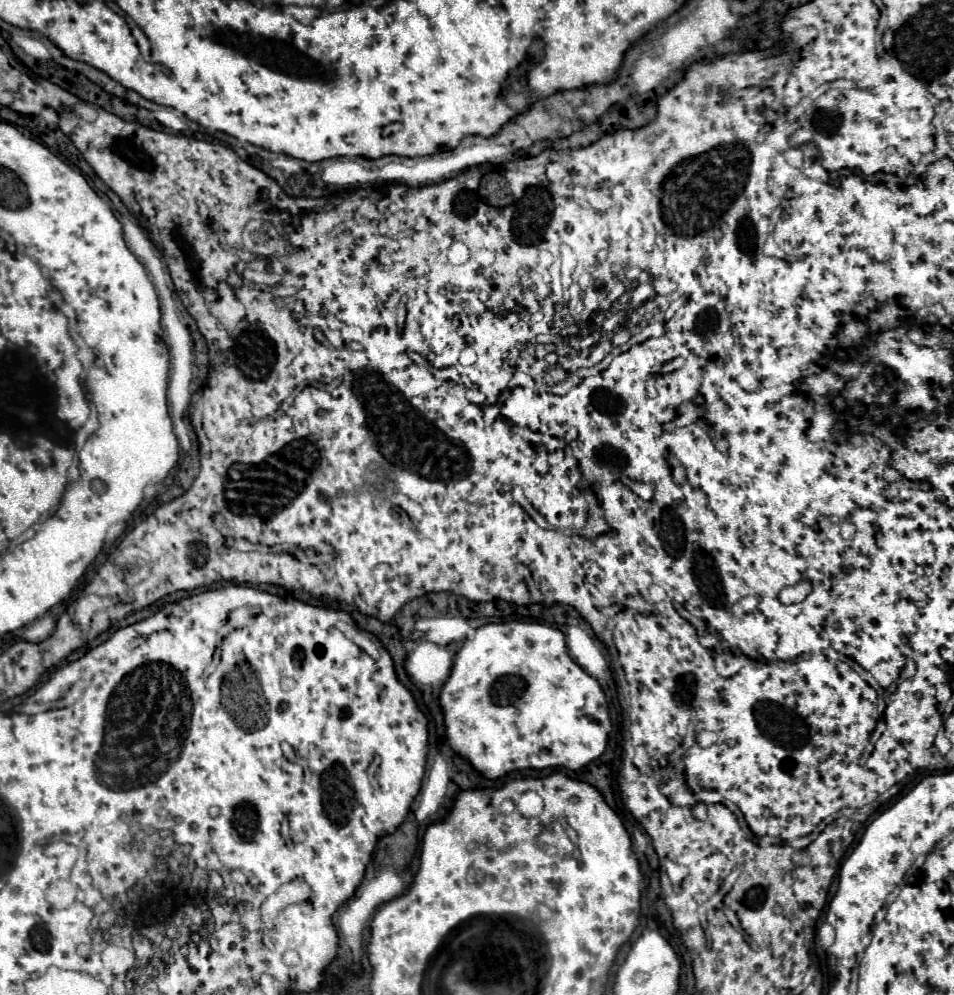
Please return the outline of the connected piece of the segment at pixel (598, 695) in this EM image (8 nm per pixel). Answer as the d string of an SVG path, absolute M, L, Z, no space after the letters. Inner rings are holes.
M511 621L502 622L502 624L486 624L482 628L476 630L474 638L466 640L464 646L458 650L452 672L446 680L446 684L440 690L440 706L442 706L442 714L444 714L444 728L446 728L446 740L448 746L458 754L458 756L466 756L472 764L474 770L478 770L484 778L488 780L498 780L502 776L506 776L508 772L514 770L524 770L524 768L534 768L534 770L544 770L544 768L564 768L564 770L580 770L584 766L588 766L590 762L594 762L596 758L600 758L600 754L604 752L609 740L612 724L608 713L608 704L604 698L604 692L600 688L600 684L588 676L570 656L564 644L564 634L555 627L540 623L537 621Z

